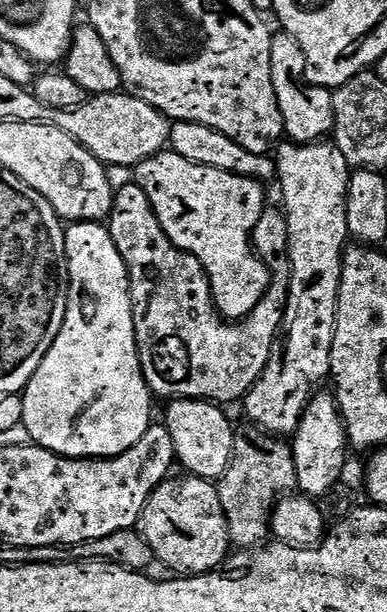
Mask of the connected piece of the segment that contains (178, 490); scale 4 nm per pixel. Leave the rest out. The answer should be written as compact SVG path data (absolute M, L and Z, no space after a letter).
M191 475L179 485L173 479L165 479L150 495L138 522L139 532L154 551L156 561L173 569L176 575L214 573L233 548L228 530L226 511L222 507L220 490L211 481L203 481Z

